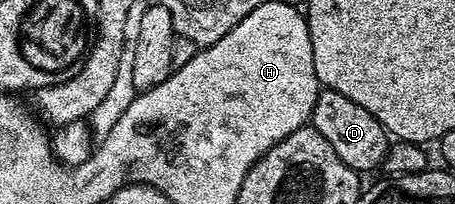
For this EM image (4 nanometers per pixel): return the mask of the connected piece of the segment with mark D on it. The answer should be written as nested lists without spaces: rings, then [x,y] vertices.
[[[321,88],[310,125],[320,132],[322,139],[326,139],[330,147],[334,147],[334,151],[338,151],[338,159],[342,159],[342,163],[346,163],[357,173],[367,175],[371,169],[379,170],[383,166],[390,135],[382,127],[382,123],[378,123],[378,119],[374,119],[374,115],[366,111],[366,107],[358,107],[354,99],[346,99],[346,95],[333,89]]]

